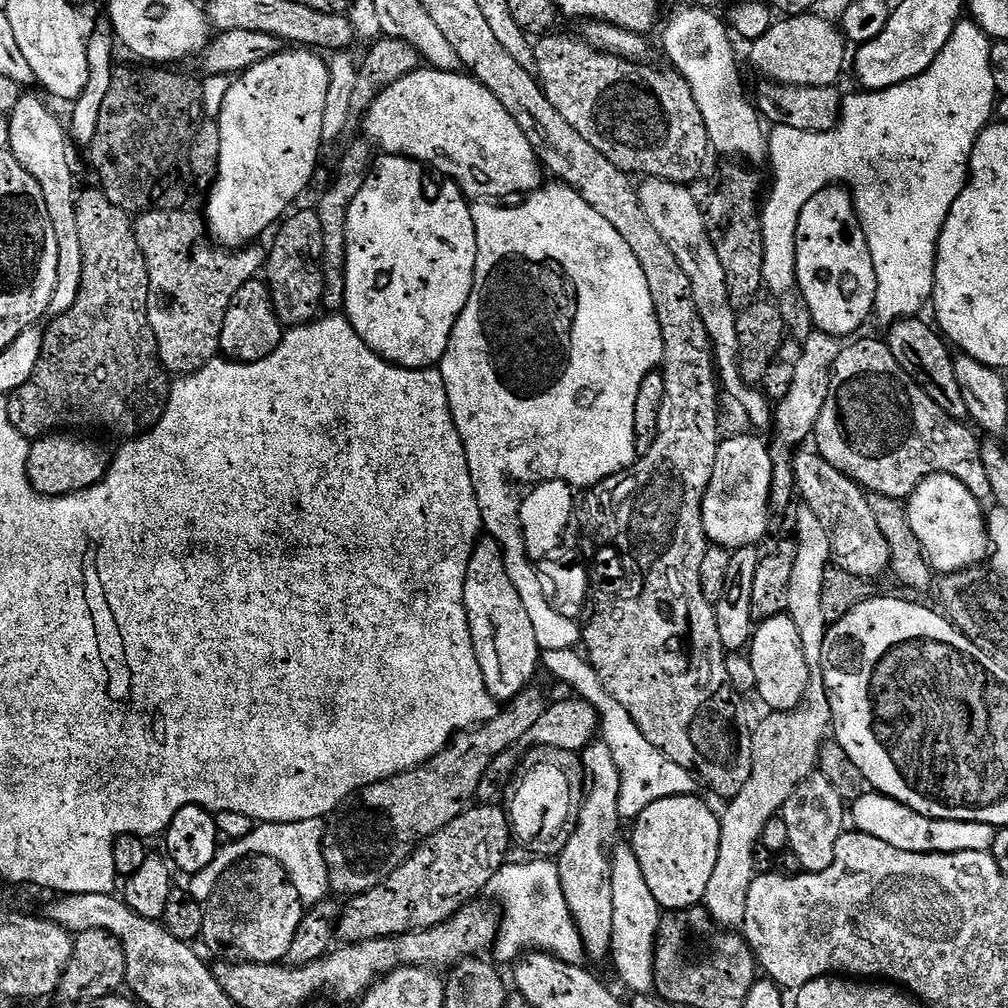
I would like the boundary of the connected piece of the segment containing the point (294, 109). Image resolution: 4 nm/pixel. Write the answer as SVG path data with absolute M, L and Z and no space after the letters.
M281 50L274 58L266 58L266 62L233 79L218 119L222 134L218 174L207 193L207 229L217 245L240 250L259 241L259 236L272 223L275 225L307 190L322 149L322 114L326 107L330 71L323 58L312 50Z

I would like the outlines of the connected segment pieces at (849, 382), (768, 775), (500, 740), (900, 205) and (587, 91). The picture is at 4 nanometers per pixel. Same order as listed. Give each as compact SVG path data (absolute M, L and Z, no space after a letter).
M860 339L845 343L838 354L838 362L832 367L830 394L816 423L815 451L831 466L851 476L863 489L877 496L904 500L926 477L944 473L958 478L981 502L989 501L992 497L990 481L986 466L982 465L980 440L975 436L977 433L967 423L946 414L918 386L918 382L902 370L898 358L883 339Z
M807 518L808 520L800 520L796 524L796 533L794 533L794 539L798 546L798 558L794 562L794 575L790 578L790 594L788 595L788 611L787 615L791 616L794 626L798 626L798 638L802 642L802 654L806 658L806 666L808 667L808 685L806 686L806 694L802 703L789 712L773 712L767 713L768 717L761 722L760 725L755 725L752 733L752 773L750 774L750 782L746 782L746 786L742 786L742 790L738 795L731 797L729 806L725 812L722 812L720 816L720 841L718 842L718 866L714 866L714 875L710 877L710 886L706 886L706 894L702 901L703 907L707 908L708 913L711 914L713 920L722 928L729 930L736 930L743 925L744 919L746 918L746 898L750 898L750 886L753 880L756 879L757 874L754 870L754 850L757 846L762 843L765 839L764 831L768 828L768 823L772 819L779 817L783 813L786 802L790 798L790 794L794 794L794 790L798 790L800 783L807 778L807 776L813 775L817 771L820 762L820 748L826 743L827 734L830 732L830 725L832 722L832 711L830 710L830 702L828 701L828 695L826 694L826 686L824 685L824 643L826 642L826 634L830 627L830 621L826 618L824 613L824 607L822 606L822 594L824 593L824 579L828 573L830 565L833 563L830 534L826 532L826 527L822 526L822 522L815 518Z
M529 686L513 700L507 701L493 720L457 732L447 748L443 748L437 756L430 758L419 768L399 772L388 780L379 780L376 784L358 790L332 813L324 830L324 857L333 893L341 892L344 898L351 898L370 891L386 878L390 878L390 874L394 874L394 870L398 870L398 866L406 862L406 858L410 858L410 854L423 840L473 807L478 784L495 756L510 750L520 738L525 737L550 705L545 689L536 687Z
M971 18L961 19L950 38L950 42L946 42L946 46L942 46L938 58L934 58L934 62L922 74L918 74L898 86L884 88L881 92L856 90L853 96L845 95L840 109L840 120L829 132L790 130L790 126L782 126L778 129L780 153L777 156L775 153L770 160L770 165L772 164L773 170L776 171L776 181L772 184L772 193L766 196L762 204L764 288L767 291L788 292L796 288L796 231L798 230L798 218L802 214L806 202L810 202L810 198L814 198L814 194L818 194L823 188L844 185L852 193L852 201L856 203L856 213L860 219L862 230L866 234L866 242L870 246L870 258L874 262L874 274L876 275L875 319L880 319L884 326L891 326L897 320L919 317L923 313L920 311L929 307L932 291L934 290L936 247L938 246L938 238L942 234L942 226L946 226L946 218L950 214L954 202L960 197L964 187L968 185L970 179L968 164L972 160L972 151L977 138L980 137L980 131L988 127L998 108L998 93L994 86L994 74L992 73L992 45L993 41L977 26L975 20Z
M541 35L534 44L534 70L546 98L550 98L550 106L554 106L554 110L558 110L558 114L562 114L562 118L566 118L566 122L570 122L570 126L574 126L574 130L578 130L578 134L598 150L598 154L610 158L618 170L629 174L641 172L641 177L657 176L675 184L691 185L692 180L698 179L704 168L704 159L710 153L710 145L702 110L698 110L698 102L694 102L694 94L680 73L675 70L663 72L644 64L648 62L628 60L612 52L599 52L583 38L576 37L575 40L572 36L556 35Z

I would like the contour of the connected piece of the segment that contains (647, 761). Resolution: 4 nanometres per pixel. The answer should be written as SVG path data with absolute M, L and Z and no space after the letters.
M576 648L566 650L546 650L542 653L543 671L552 675L553 681L560 681L571 686L575 695L587 700L590 706L596 708L599 716L599 731L602 733L602 743L610 746L610 754L614 756L614 766L620 775L620 814L624 818L635 818L654 802L671 796L691 796L697 791L698 781L691 772L687 772L678 762L670 762L644 735L642 730L630 718L630 714L604 688L604 683L598 678L591 664Z

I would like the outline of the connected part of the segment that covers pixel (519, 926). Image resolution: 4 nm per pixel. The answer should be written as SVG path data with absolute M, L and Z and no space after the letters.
M552 858L528 859L532 860L525 864L503 864L487 887L487 895L492 895L491 899L502 906L500 930L494 945L495 959L516 962L529 950L539 950L548 952L567 964L580 964L580 955L583 957L586 951L566 902L560 865Z

